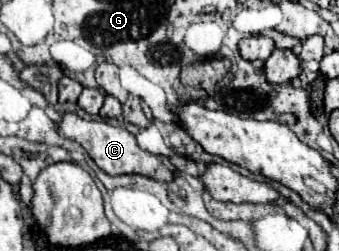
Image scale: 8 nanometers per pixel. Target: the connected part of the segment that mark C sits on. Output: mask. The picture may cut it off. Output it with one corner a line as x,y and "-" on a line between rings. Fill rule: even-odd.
66,112
66,114
62,114
62,120
58,122
58,130
64,138
76,140
90,154
90,158
98,164
98,168
104,170
108,176
140,174
140,176
154,178
158,182
172,182
172,178
176,176
174,168
166,166
158,156
142,150
138,146
136,138
126,128
118,128
118,126
112,126
112,124
100,122
100,120
84,120
76,114

